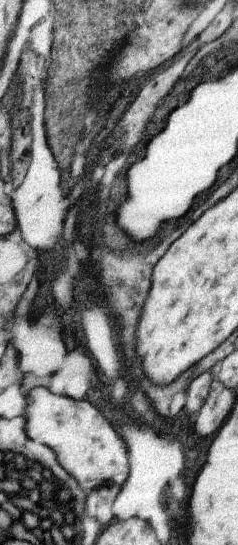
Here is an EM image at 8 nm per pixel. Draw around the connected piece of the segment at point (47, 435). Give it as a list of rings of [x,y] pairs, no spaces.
[[[35,387],[27,393],[27,435],[37,441],[53,441],[55,427],[55,453],[59,463],[77,479],[77,483],[91,491],[101,485],[121,485],[129,473],[128,449],[126,443],[119,439],[112,423],[91,402],[77,400],[64,395],[53,395],[47,387]]]

